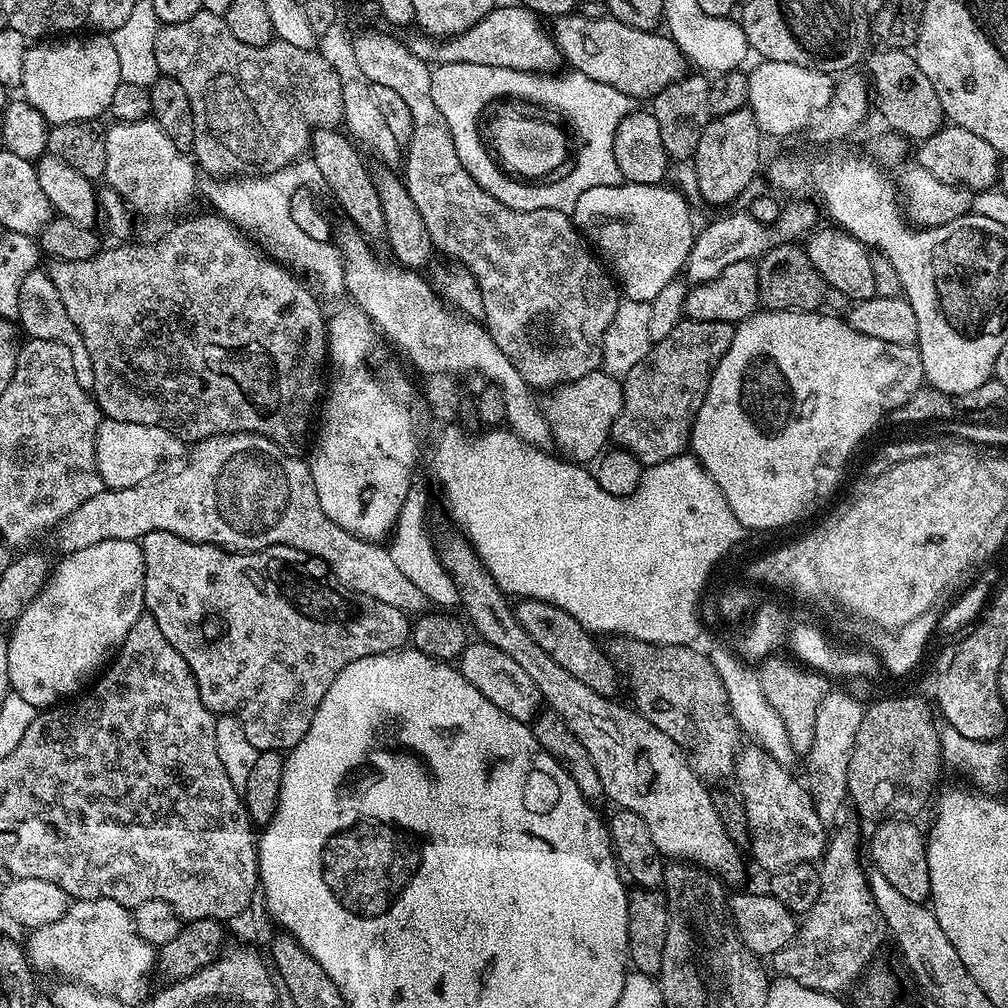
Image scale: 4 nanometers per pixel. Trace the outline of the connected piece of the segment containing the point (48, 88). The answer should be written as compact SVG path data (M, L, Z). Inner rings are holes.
M76 34L61 40L64 40L61 44L36 42L26 48L20 84L23 99L34 106L34 110L38 110L38 114L42 114L49 125L79 120L99 121L100 115L108 112L114 90L118 90L122 83L118 70L118 53L114 51L111 39L104 34Z

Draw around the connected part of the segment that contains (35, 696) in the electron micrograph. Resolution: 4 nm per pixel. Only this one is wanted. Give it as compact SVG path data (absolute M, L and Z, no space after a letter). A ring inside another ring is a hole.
M137 541L98 542L77 552L69 552L61 560L64 561L51 569L44 588L11 625L12 632L8 636L12 692L26 698L26 702L30 702L30 706L38 710L59 705L75 697L115 657L124 644L126 634L130 634L130 626L134 626L134 622L138 622L138 618L146 610L144 559Z

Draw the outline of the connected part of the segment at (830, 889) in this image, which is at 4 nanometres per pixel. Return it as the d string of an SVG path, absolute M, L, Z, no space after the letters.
M840 832L833 840L831 837L827 841L818 867L818 902L814 902L814 906L803 917L798 938L770 957L770 968L776 976L789 976L807 988L844 994L873 963L872 955L879 950L880 939L885 939L886 925L871 896L865 869L860 864L860 852L850 833Z

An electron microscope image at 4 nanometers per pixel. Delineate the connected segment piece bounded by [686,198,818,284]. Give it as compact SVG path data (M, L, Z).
M803 199L793 200L796 200L793 204L785 203L781 207L780 217L769 225L758 222L753 216L749 216L747 211L740 210L740 212L732 212L729 216L720 216L717 220L710 221L701 232L699 229L695 233L692 249L688 255L687 279L692 284L705 284L718 278L718 274L722 274L722 270L726 270L726 266L734 266L734 262L755 261L774 246L795 241L800 238L796 236L802 235L801 237L803 237L805 234L811 233L818 224L815 210L808 205L811 203L805 202Z

